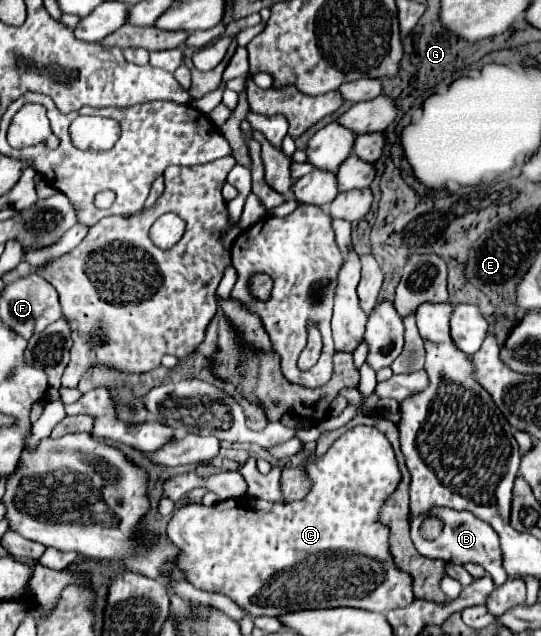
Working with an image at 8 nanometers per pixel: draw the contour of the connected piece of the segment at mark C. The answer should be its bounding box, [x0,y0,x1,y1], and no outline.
[167,427,416,617]

